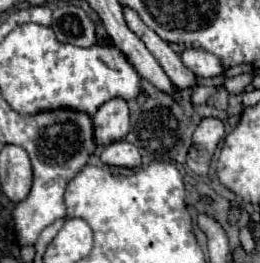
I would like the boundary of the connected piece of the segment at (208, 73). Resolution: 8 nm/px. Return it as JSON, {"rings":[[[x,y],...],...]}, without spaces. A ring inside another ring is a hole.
{"rings":[[[182,50],[180,58],[184,62],[186,68],[190,68],[198,78],[212,78],[224,72],[224,66],[220,64],[220,60],[214,54],[208,54],[206,50]]]}

